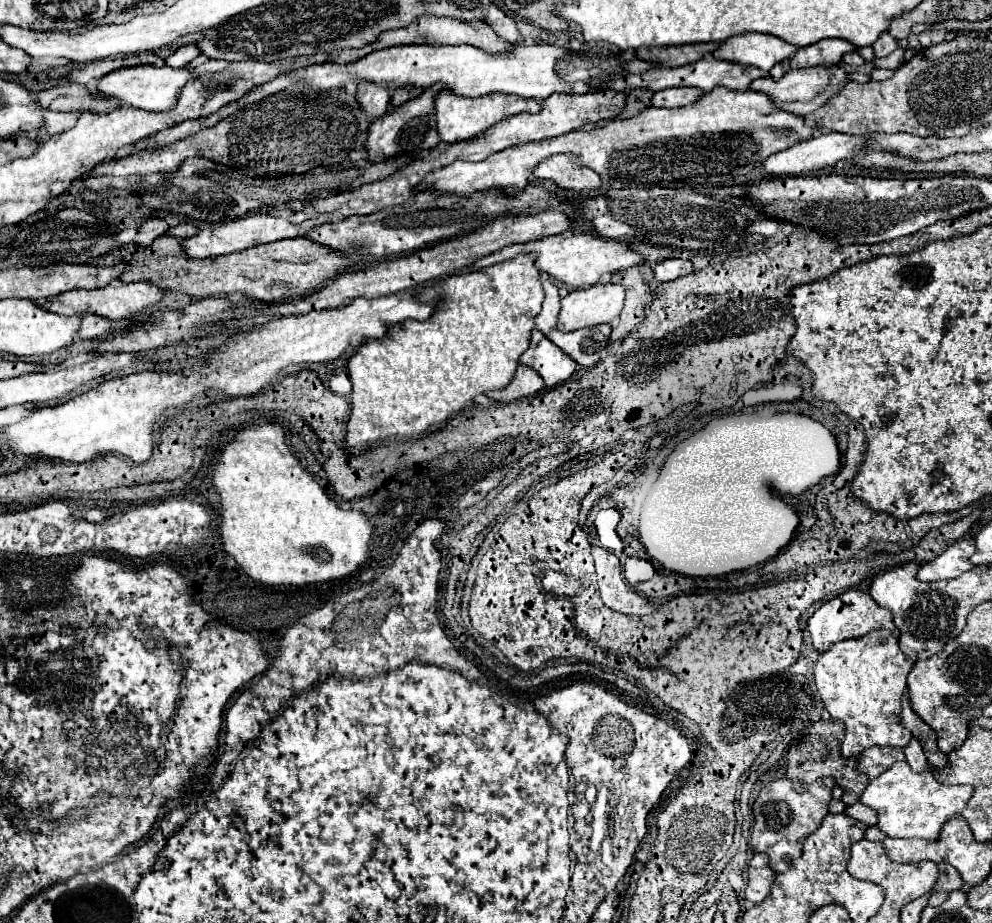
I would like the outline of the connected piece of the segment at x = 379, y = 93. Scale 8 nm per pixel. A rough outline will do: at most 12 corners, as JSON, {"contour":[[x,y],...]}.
{"contour":[[360,82],[356,98],[376,120],[390,108],[386,86]]}

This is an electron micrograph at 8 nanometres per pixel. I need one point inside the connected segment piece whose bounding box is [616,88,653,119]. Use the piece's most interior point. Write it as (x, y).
(638, 99)

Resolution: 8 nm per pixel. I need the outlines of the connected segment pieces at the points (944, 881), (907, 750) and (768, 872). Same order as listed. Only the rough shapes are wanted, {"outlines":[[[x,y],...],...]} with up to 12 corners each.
{"outlines":[[[946,862],[938,864],[940,876],[934,884],[938,890],[960,890],[962,878],[954,866]],[[918,738],[904,746],[906,762],[914,772],[928,770],[930,764]],[[766,854],[748,864],[744,898],[760,904],[770,894],[776,872]]]}

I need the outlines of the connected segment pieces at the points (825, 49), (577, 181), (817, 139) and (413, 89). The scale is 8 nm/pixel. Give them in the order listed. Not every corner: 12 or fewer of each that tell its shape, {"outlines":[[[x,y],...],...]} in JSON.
{"outlines":[[[820,40],[798,48],[770,70],[780,80],[790,68],[840,64],[856,48],[846,40]],[[570,154],[540,162],[534,178],[572,192],[602,186],[600,174]],[[826,132],[764,162],[774,176],[806,176],[852,158],[866,136]],[[402,86],[394,90],[392,106],[420,96],[418,86]]]}

